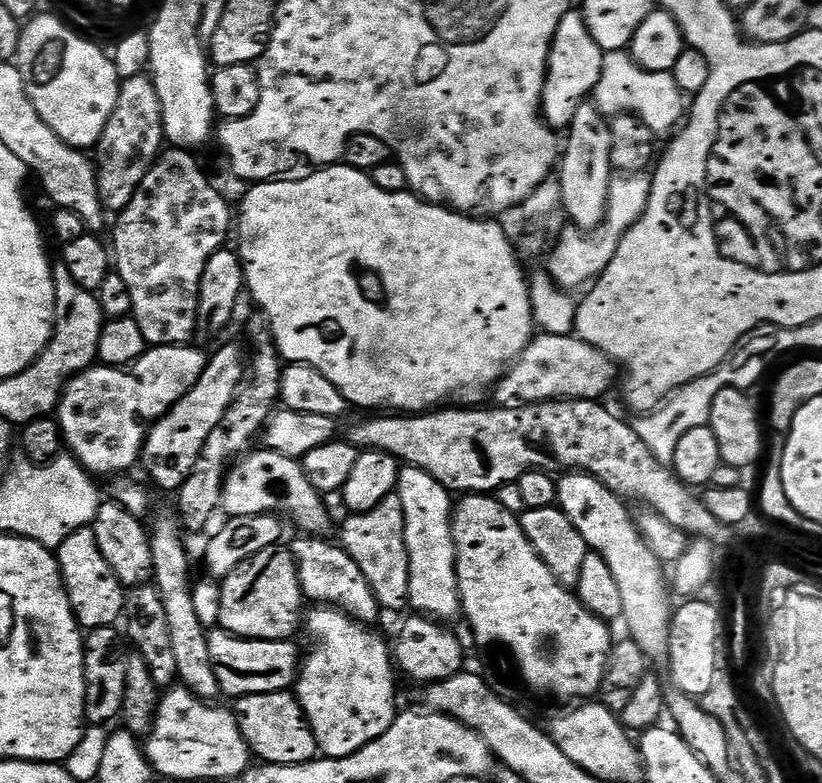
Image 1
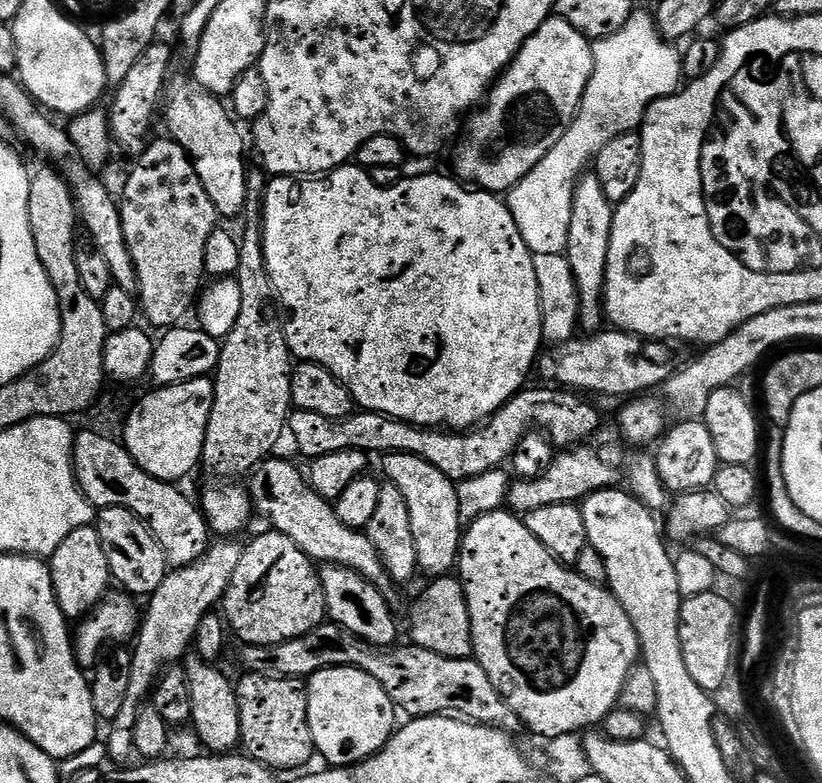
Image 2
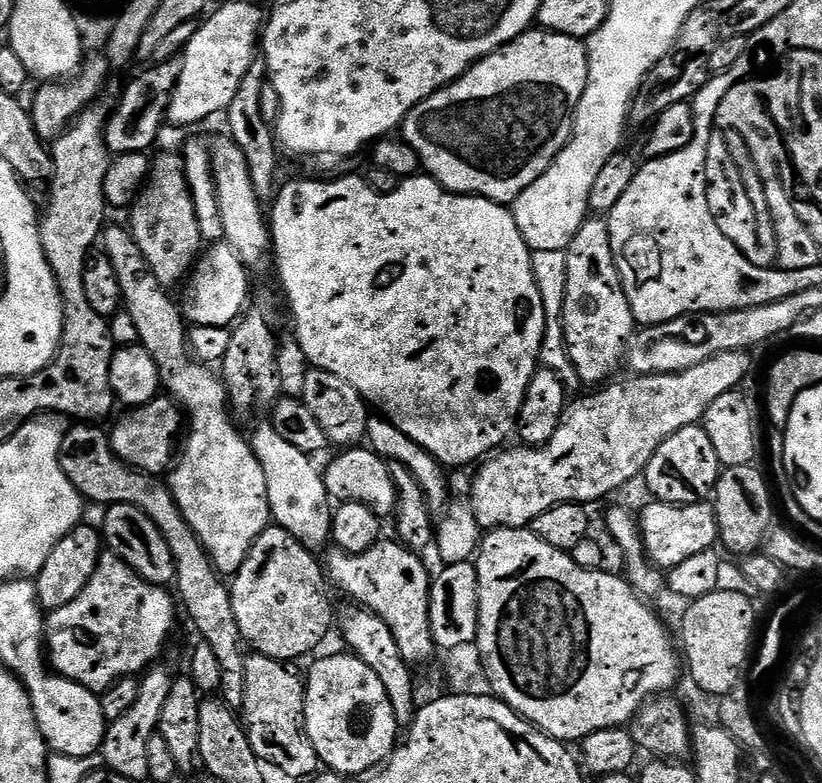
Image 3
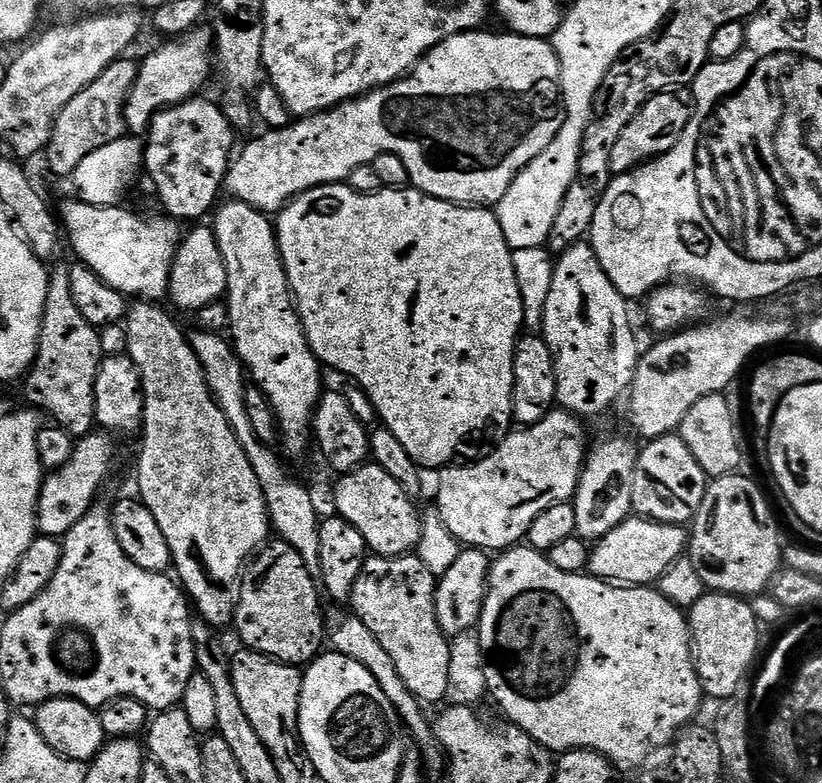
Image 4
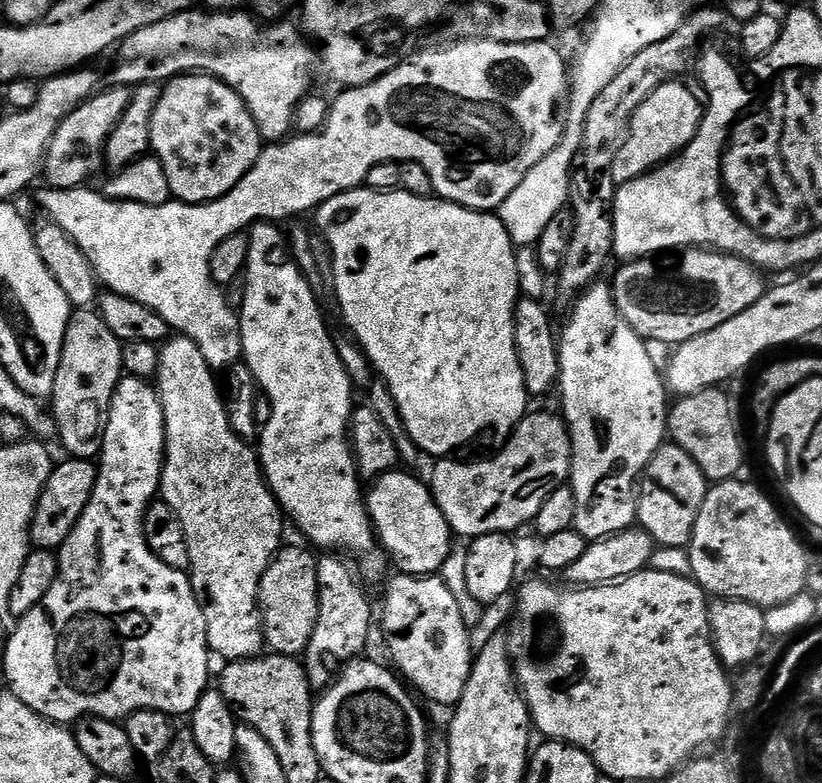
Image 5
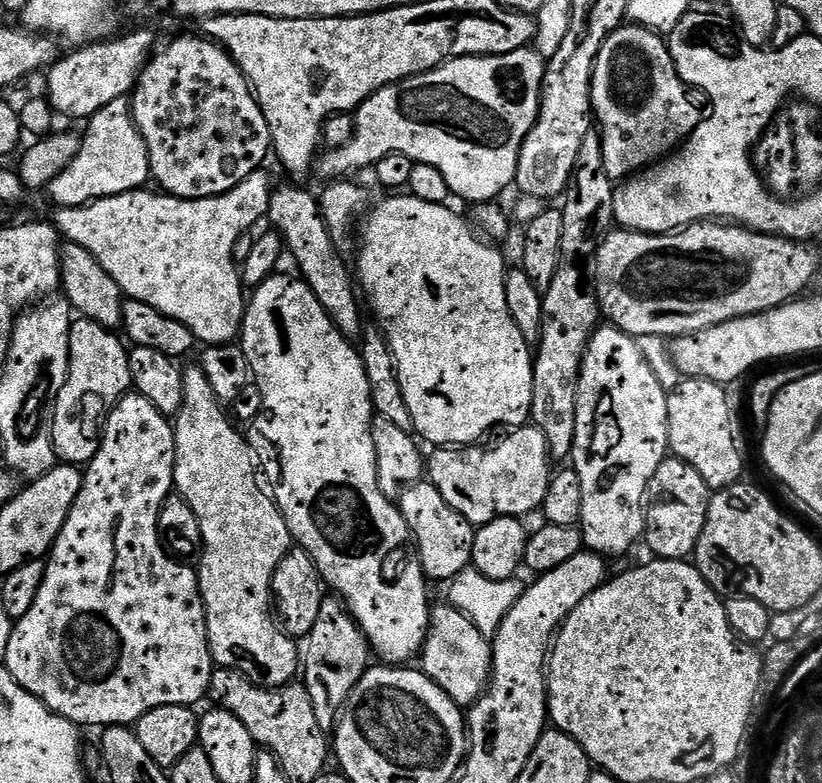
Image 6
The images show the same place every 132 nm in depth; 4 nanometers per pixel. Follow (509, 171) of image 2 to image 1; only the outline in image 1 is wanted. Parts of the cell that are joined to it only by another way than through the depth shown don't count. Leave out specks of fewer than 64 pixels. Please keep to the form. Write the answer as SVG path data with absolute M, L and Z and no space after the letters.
M570 10L566 13L552 39L552 49L548 55L548 77L544 79L544 93L540 99L540 111L549 128L567 129L578 106L595 93L605 55L598 42L590 38L590 30L586 30L583 11Z

